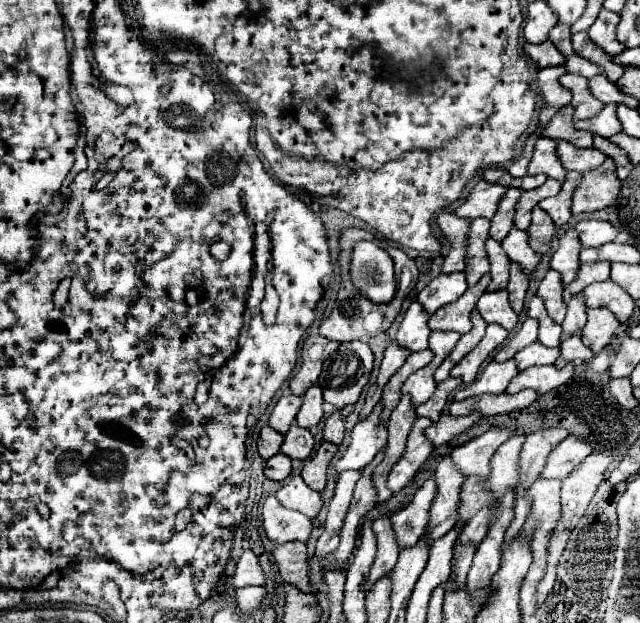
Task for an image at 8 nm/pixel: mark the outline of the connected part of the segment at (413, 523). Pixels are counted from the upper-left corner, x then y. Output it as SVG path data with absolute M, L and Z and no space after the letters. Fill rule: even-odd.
M429 477L419 487L413 501L407 507L403 507L401 511L391 515L393 529L395 529L401 549L411 547L425 533L425 527L429 523L429 507L433 503L435 495L437 495L437 483L435 483L435 477Z

